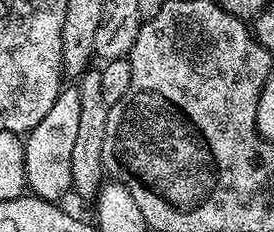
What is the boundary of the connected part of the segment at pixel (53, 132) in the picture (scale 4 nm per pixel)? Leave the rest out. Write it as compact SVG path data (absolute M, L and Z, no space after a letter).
M75 85L65 86L58 93L58 101L54 101L50 113L46 113L46 117L42 117L42 121L38 121L38 125L27 132L24 139L27 190L39 199L60 201L64 194L72 191L70 160L76 144L80 114L82 100L78 97L78 89Z

